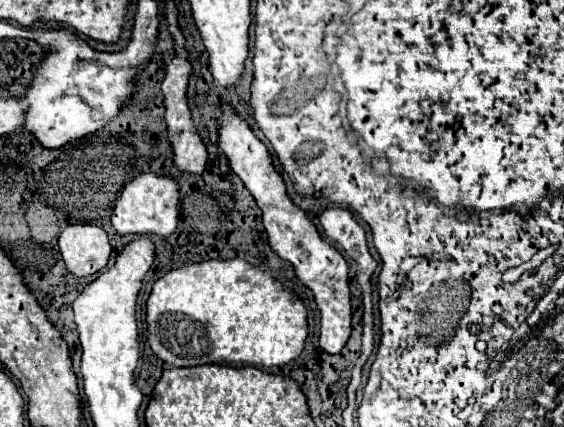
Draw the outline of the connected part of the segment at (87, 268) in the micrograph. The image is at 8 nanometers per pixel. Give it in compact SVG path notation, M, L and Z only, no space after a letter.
M92 224L66 226L58 238L58 248L66 268L76 278L100 272L110 258L110 242L102 228Z

